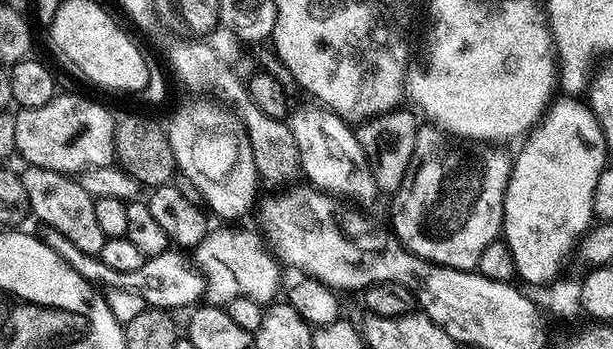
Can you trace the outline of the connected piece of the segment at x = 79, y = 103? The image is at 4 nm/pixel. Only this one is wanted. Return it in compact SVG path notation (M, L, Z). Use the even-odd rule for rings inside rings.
M61 92L43 107L20 109L16 113L16 153L28 165L69 175L79 174L89 165L113 164L117 160L116 118L115 112L88 97Z

